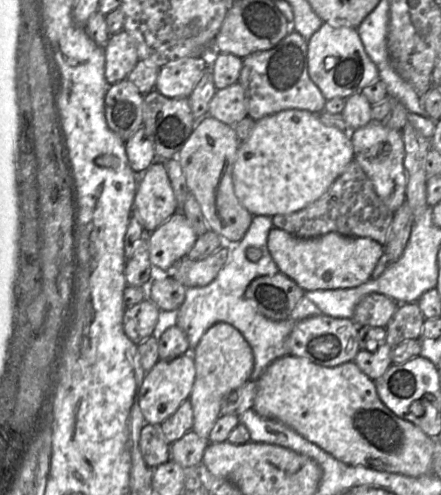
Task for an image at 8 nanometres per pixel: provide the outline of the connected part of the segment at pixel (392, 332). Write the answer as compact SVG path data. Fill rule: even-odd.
M417 302L399 304L385 327L386 344L394 348L406 340L420 340L424 320Z

